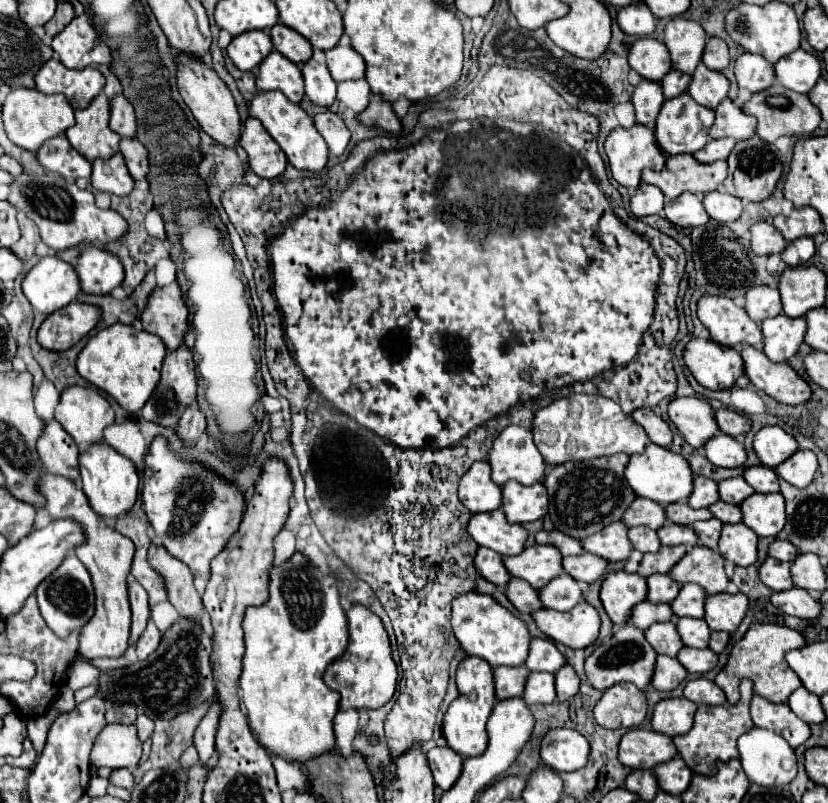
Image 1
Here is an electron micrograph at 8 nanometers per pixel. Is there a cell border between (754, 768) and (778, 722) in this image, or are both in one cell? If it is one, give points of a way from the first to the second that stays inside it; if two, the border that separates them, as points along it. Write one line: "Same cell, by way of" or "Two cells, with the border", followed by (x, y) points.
Two cells, with the border (755, 726), (778, 733), (778, 735), (786, 739), (790, 747), (795, 749)

